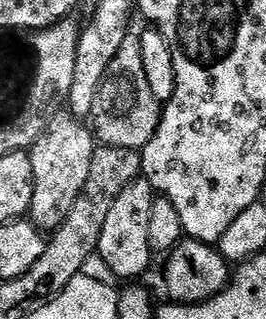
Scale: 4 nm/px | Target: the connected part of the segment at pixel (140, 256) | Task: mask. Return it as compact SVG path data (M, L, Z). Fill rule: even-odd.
M142 176L135 178L133 184L127 185L121 192L121 196L117 196L117 200L113 200L113 208L109 211L105 220L105 229L101 232L101 240L97 251L98 261L103 261L107 265L107 270L112 274L110 277L115 278L131 278L127 280L139 280L143 273L151 266L153 255L149 248L149 215L153 212L153 200L157 197L155 190L149 184L149 180Z

